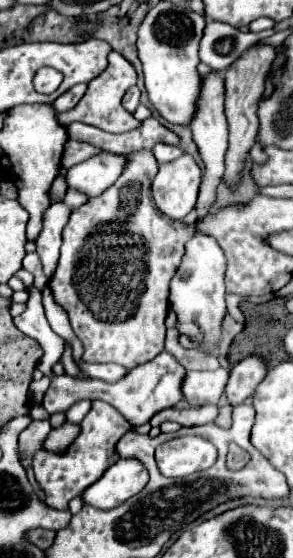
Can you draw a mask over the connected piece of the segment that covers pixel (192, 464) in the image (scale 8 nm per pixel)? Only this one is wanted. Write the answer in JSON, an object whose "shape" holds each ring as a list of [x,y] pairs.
{"shape":[[[176,437],[162,443],[156,449],[156,463],[166,477],[184,477],[186,473],[196,473],[210,467],[216,461],[216,449],[202,437]]]}

